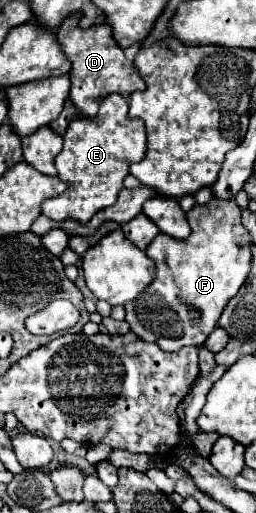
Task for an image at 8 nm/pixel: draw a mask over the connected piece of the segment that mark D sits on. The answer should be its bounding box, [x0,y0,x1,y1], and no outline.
[57,16,145,116]

